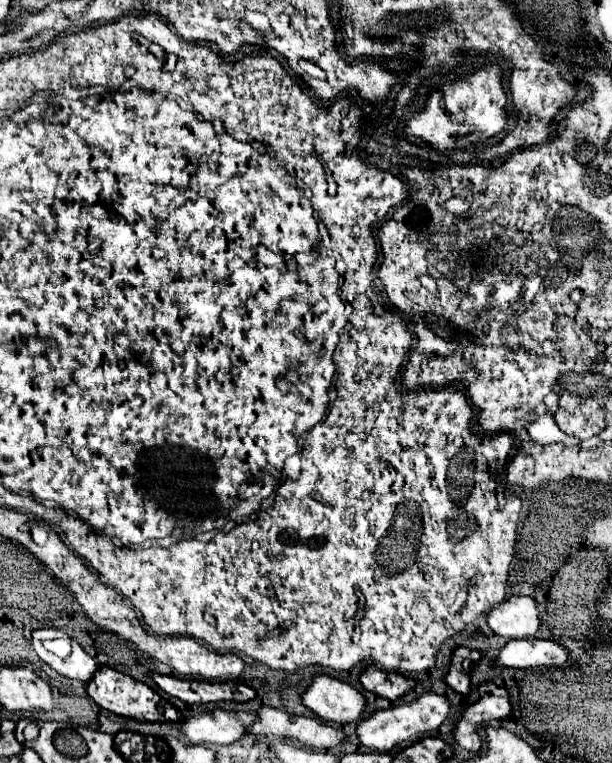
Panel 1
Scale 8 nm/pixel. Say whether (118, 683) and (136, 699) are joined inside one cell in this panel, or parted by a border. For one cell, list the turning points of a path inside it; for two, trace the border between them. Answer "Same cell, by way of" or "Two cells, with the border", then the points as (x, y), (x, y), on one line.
Same cell, by way of (128, 689)

